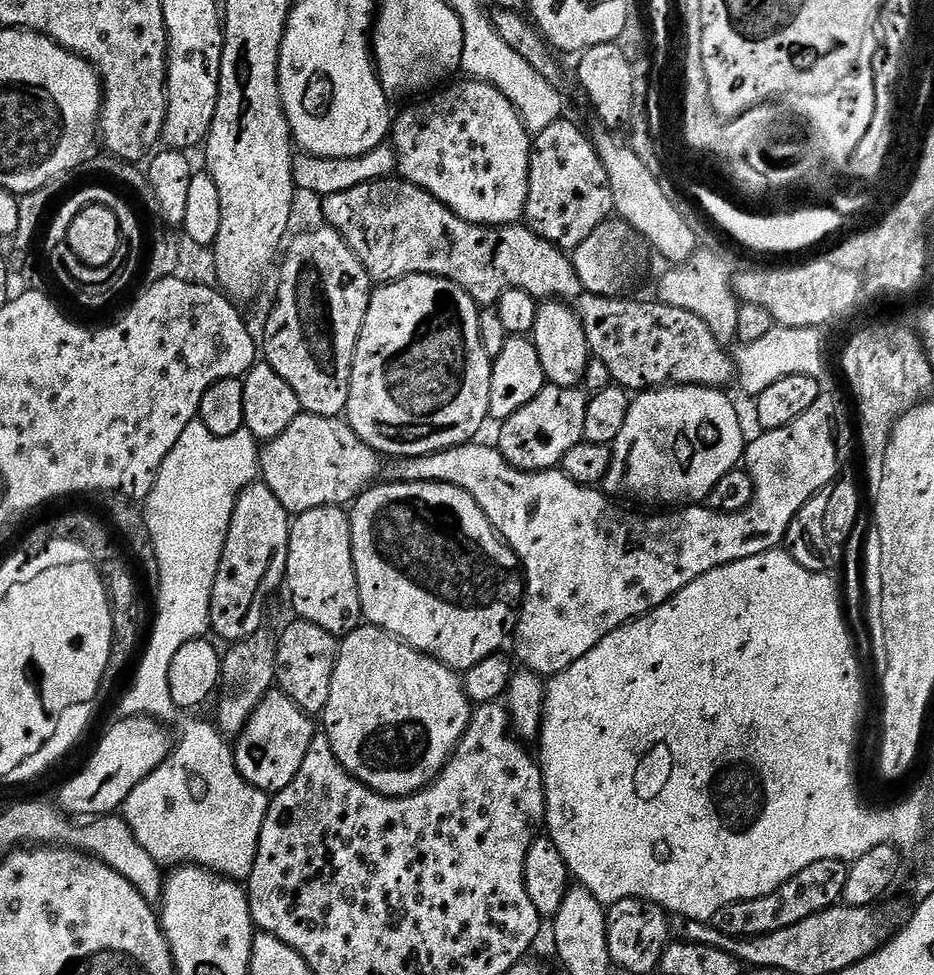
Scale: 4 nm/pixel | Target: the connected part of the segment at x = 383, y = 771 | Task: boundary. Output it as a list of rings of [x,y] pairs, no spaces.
[[[375,625],[353,627],[337,643],[329,700],[322,713],[328,727],[326,739],[336,761],[366,787],[376,792],[384,788],[382,796],[410,796],[424,788],[424,780],[442,766],[444,752],[453,752],[456,744],[464,739],[473,717],[473,705],[457,673],[433,667],[432,676],[424,676],[423,670],[414,665],[406,648],[396,644]]]

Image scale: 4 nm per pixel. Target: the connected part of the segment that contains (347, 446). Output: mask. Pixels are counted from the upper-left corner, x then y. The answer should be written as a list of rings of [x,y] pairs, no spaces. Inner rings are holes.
[[[303,414],[295,419],[286,431],[278,438],[267,441],[268,448],[259,453],[259,471],[262,482],[268,487],[273,499],[281,501],[292,514],[299,514],[315,508],[329,506],[348,506],[348,503],[363,490],[367,484],[381,475],[381,453],[375,452],[370,445],[362,442],[362,438],[343,419],[330,416],[313,416]]]

